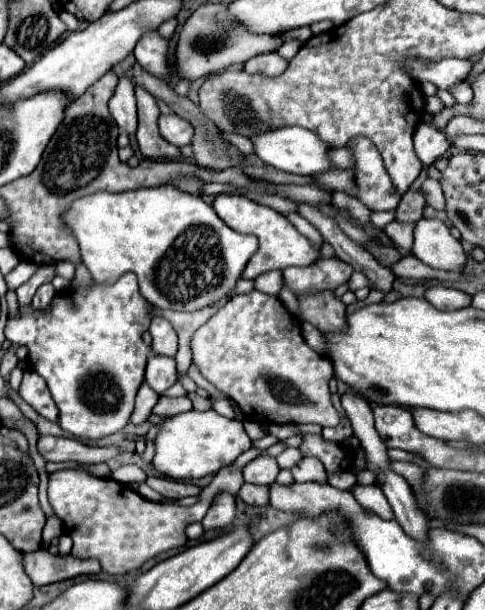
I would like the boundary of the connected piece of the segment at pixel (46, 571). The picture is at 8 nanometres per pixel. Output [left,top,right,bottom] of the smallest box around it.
[24,549,100,585]

